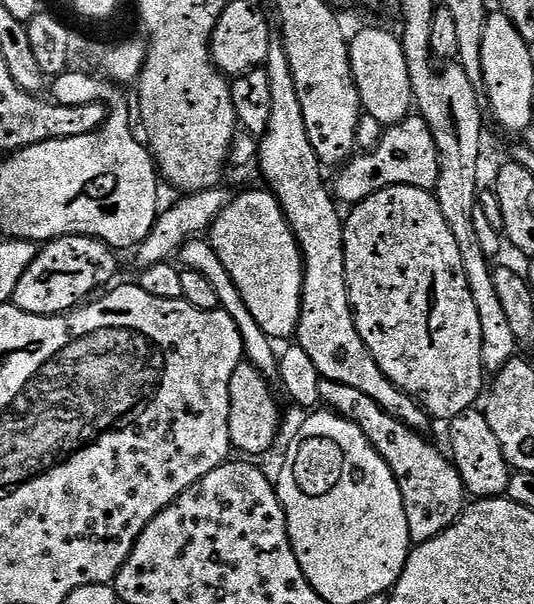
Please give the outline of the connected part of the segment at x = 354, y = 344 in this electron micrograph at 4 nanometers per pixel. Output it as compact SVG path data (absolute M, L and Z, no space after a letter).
M272 38L265 70L269 73L269 93L273 96L273 109L269 109L267 131L258 140L257 168L259 167L264 181L268 183L264 184L281 205L291 230L295 233L295 239L299 242L299 251L303 255L303 308L299 318L297 346L305 349L305 353L309 353L309 358L313 360L313 365L317 365L323 378L341 385L349 385L349 389L357 389L365 393L365 397L373 397L373 401L377 401L377 405L381 405L381 409L389 412L394 419L400 419L414 431L426 432L429 416L420 407L419 400L414 395L395 387L393 381L389 381L385 373L381 373L377 361L373 361L373 353L369 353L365 341L361 341L361 333L357 333L345 273L345 249L343 248L345 219L342 214L339 216L340 204L328 180L327 183L323 180L324 164L319 162L317 153L313 149L313 141L309 141L309 129L305 129L305 113L301 113L301 101L297 98L297 81L293 81L293 69L289 65L287 47L282 38Z

